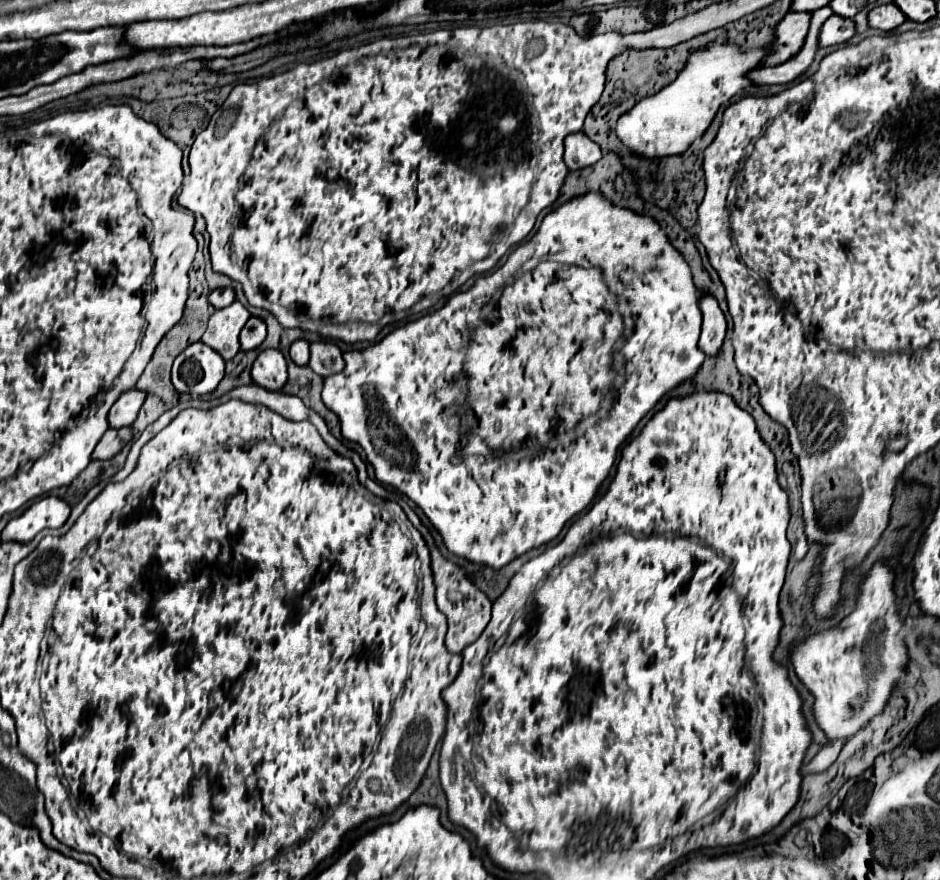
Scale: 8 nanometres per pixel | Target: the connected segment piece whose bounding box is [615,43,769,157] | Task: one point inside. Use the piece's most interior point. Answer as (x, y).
(666, 123)

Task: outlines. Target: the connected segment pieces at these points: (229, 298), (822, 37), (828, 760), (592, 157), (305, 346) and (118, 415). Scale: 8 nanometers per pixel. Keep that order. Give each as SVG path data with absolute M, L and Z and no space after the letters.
M225 287L225 289L213 289L211 295L209 295L209 303L215 309L223 309L223 307L227 307L233 301L235 301L235 291L229 289L229 287Z
M831 15L821 31L819 31L819 45L821 47L829 47L829 45L839 45L849 41L855 35L855 25L853 19L845 19L839 15Z
M835 741L835 743L827 743L825 747L821 747L821 751L807 765L802 766L800 771L802 776L825 771L837 759L841 745L843 745L843 741Z
M583 131L565 137L565 163L571 171L593 165L601 159L601 147L591 141Z
M305 339L293 341L293 345L289 349L289 355L297 365L307 365L309 363L309 343Z
M139 389L125 391L117 399L117 403L111 407L111 411L109 411L109 425L113 429L131 425L137 419L137 413L139 413L141 405L145 403L145 399L147 399L145 397L145 391L139 391Z

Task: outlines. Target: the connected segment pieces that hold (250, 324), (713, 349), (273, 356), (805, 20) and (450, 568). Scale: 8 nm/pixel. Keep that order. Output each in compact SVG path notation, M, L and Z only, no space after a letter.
M251 317L241 331L241 349L251 351L251 349L259 347L265 339L265 333L267 333L265 321L259 317Z
M711 293L701 295L699 309L703 313L703 331L701 331L699 347L707 355L715 355L719 351L723 339L725 339L725 329L727 329L723 311L719 309L719 303Z
M265 349L253 363L253 381L267 389L281 389L287 381L287 361L279 349Z
M787 13L777 23L777 29L773 33L773 43L769 45L771 53L765 57L763 67L785 63L789 57L793 57L799 51L805 33L809 29L809 17L811 13Z
M401 499L401 507L403 511L407 513L409 521L413 523L413 527L417 531L421 531L423 539L427 541L427 547L431 551L431 569L433 569L433 579L435 579L435 587L437 587L437 593L435 593L435 601L437 601L437 609L447 617L449 621L449 631L447 631L447 637L445 637L445 645L451 653L461 653L467 645L471 645L475 639L479 639L479 635L483 633L483 629L487 627L489 619L491 619L491 601L487 599L485 593L481 593L465 575L465 571L457 565L453 565L451 561L447 561L439 549L435 547L435 541L429 533L429 529L419 521L419 517L415 515L415 511L409 507L409 503L405 503L405 499Z

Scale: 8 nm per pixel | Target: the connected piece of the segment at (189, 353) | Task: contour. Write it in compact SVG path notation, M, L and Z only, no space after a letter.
M195 341L189 349L181 351L175 357L171 369L171 381L179 393L205 395L211 393L225 375L225 361L221 355L205 345Z

